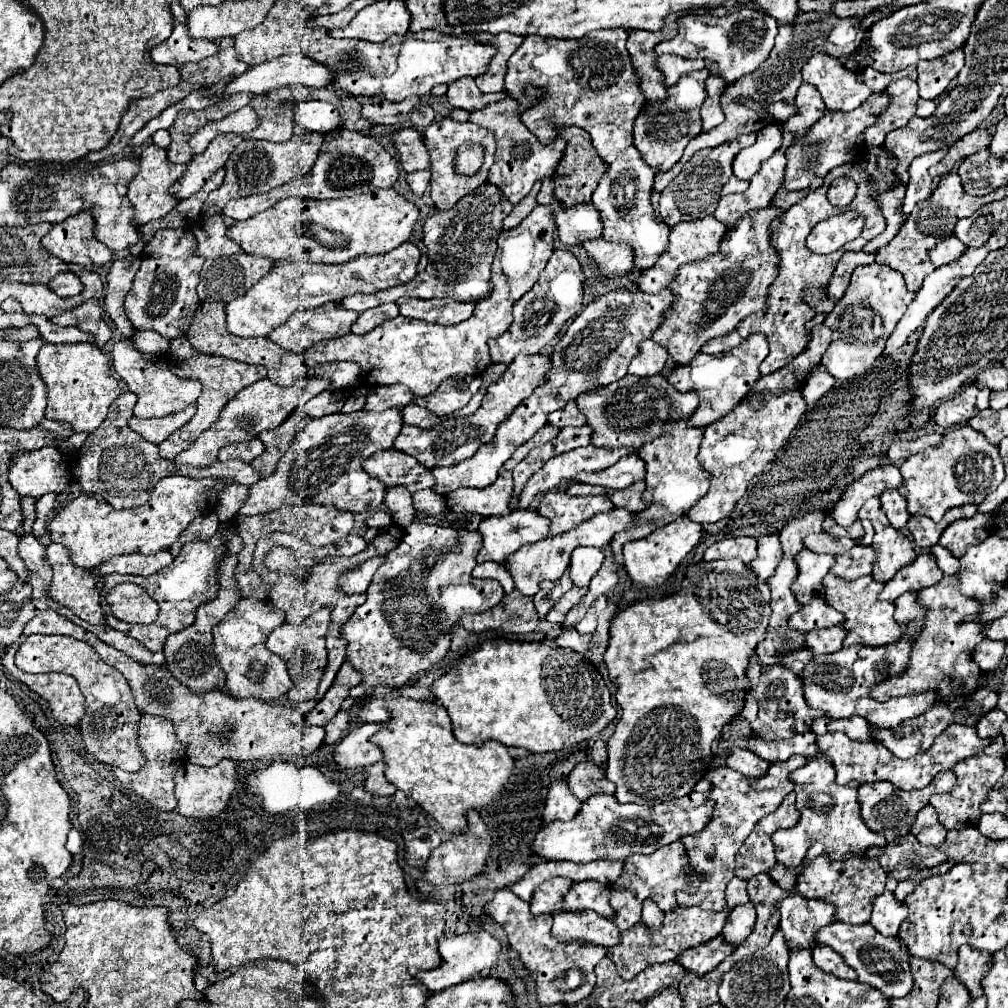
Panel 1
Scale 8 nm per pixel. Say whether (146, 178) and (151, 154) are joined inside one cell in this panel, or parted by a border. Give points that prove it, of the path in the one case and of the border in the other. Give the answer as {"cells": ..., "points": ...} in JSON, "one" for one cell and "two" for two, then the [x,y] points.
{"cells":"one","points":[[145,166]]}

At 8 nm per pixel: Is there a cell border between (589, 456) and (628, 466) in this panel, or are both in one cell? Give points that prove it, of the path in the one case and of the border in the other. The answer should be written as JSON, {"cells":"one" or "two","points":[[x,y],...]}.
{"cells":"two","points":[[573,481],[574,476],[577,476],[577,473],[581,471],[589,473],[599,472],[612,467],[623,457],[638,455]]}

